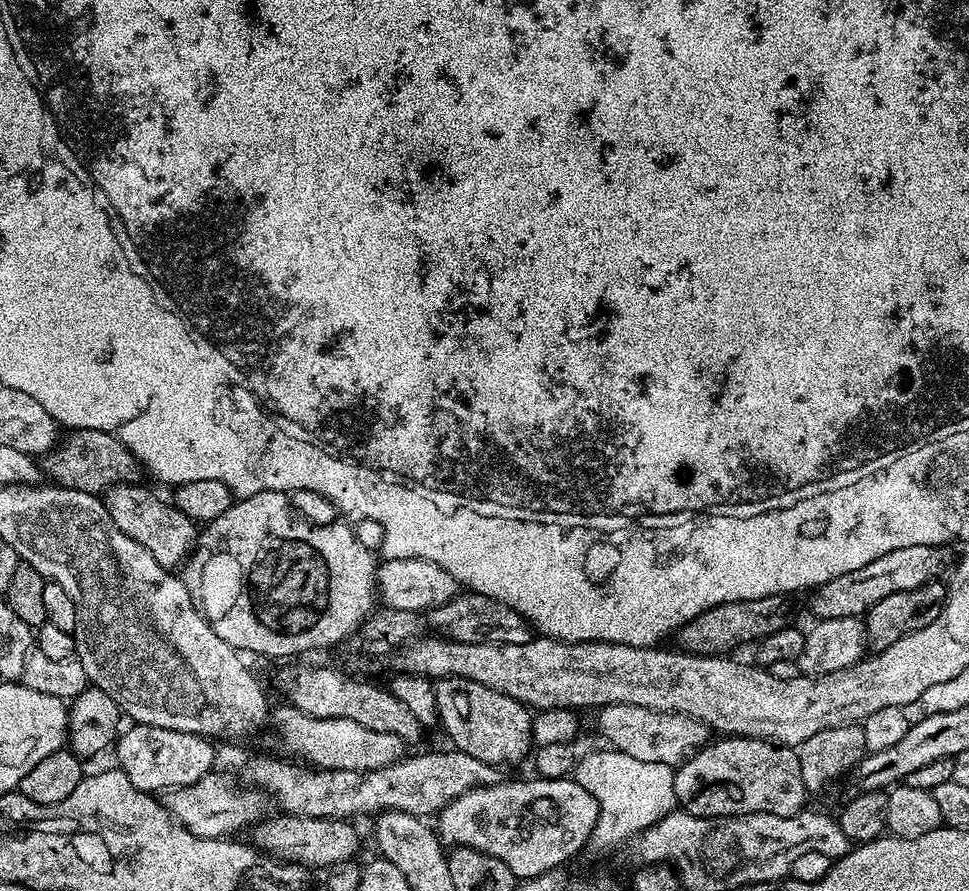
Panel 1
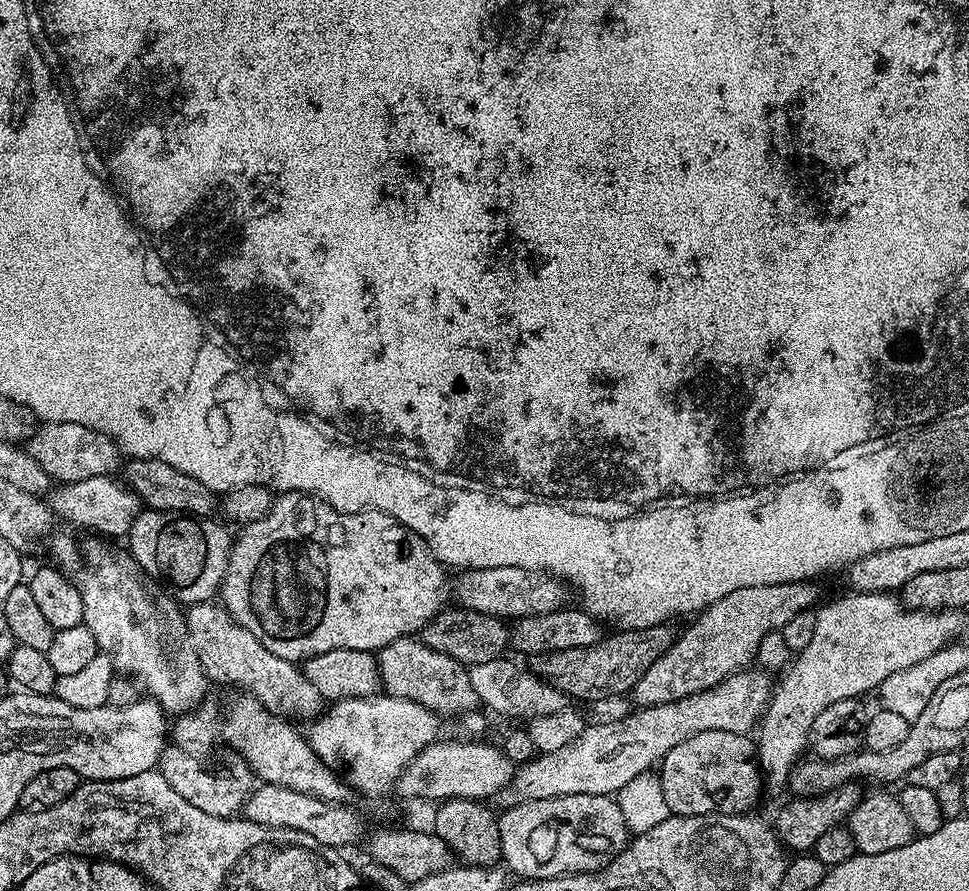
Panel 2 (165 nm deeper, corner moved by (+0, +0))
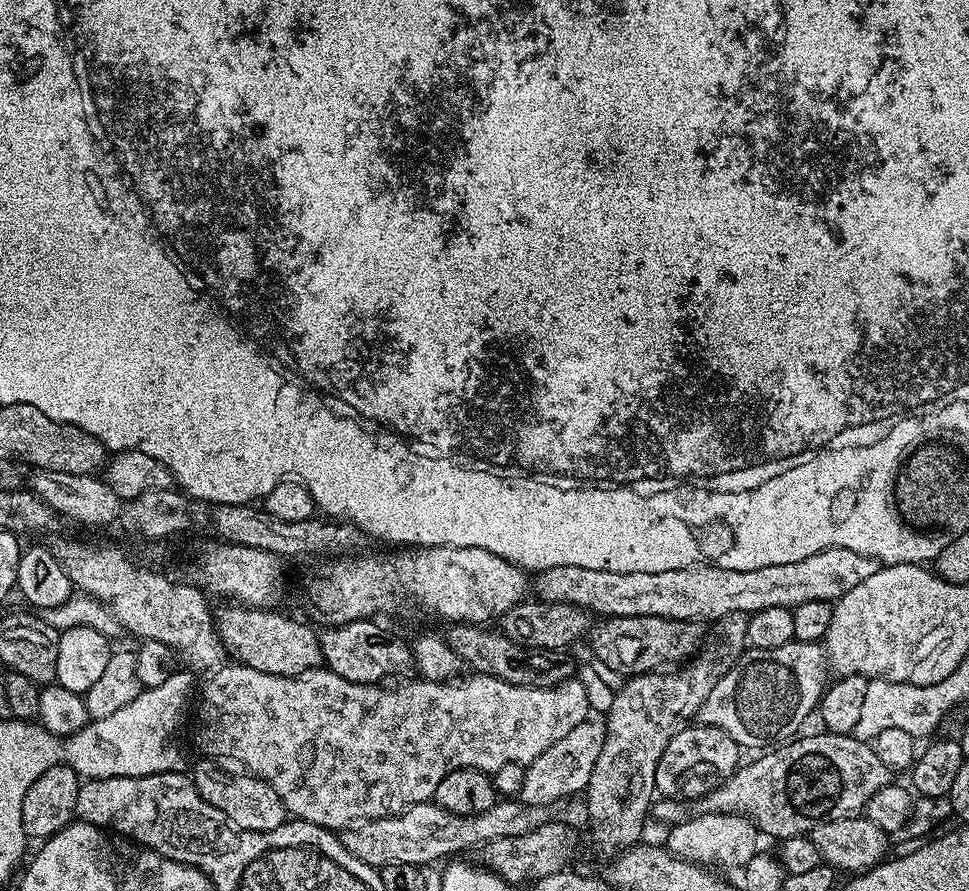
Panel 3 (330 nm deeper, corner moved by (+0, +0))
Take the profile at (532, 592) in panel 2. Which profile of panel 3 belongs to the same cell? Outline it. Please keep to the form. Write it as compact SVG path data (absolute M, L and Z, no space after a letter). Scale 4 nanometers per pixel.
M827 548L802 562L782 566L762 566L762 570L726 570L712 564L661 572L615 572L586 570L586 566L554 566L535 577L534 592L541 600L578 606L597 617L657 616L671 620L718 622L735 612L754 613L770 606L796 608L802 602L827 600L835 602L854 586L874 574L878 561L866 554L845 548Z

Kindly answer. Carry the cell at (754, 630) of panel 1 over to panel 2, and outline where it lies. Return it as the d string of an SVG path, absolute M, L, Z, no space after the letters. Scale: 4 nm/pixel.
M667 623L655 624L649 628L626 628L616 630L605 635L603 640L594 646L582 646L574 650L550 650L546 654L531 657L530 671L546 681L550 686L556 687L565 696L576 700L608 700L611 696L620 696L623 692L631 693L635 684L644 675L646 670L658 661L662 654L666 654L678 637L677 629L674 630Z

